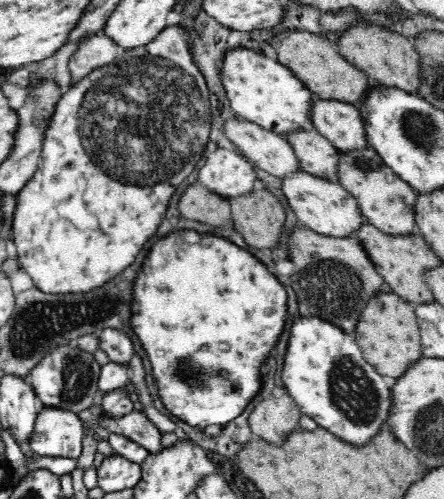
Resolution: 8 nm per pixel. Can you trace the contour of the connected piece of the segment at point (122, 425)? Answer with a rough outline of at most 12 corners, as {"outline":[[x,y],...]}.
{"outline":[[143,411],[111,422],[108,432],[122,434],[156,455],[166,449],[163,433]]}

